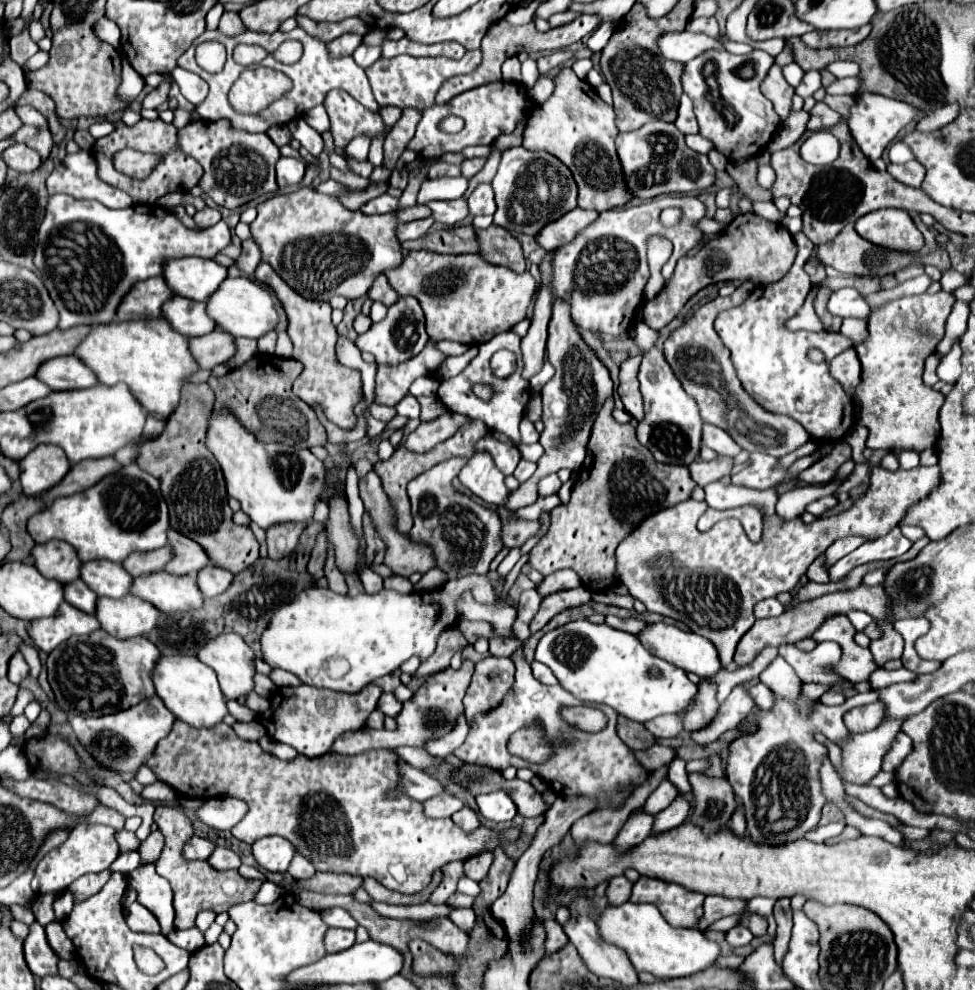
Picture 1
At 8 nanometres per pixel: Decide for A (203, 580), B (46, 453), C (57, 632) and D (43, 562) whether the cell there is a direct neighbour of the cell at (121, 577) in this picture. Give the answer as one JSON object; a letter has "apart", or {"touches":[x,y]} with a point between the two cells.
{"A":"apart","B":"apart","C":"apart","D":{"touches":[80,570]}}

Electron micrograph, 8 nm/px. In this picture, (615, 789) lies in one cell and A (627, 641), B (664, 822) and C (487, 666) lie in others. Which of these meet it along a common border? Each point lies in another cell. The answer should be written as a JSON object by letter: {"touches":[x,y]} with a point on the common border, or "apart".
{"A":{"touches":[570,693]},"B":"apart","C":{"touches":[502,698]}}

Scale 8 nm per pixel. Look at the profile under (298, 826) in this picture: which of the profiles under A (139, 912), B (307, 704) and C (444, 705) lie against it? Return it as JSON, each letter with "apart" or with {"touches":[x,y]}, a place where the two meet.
{"A":"apart","B":{"touches":[313,757]},"C":{"touches":[362,751]}}

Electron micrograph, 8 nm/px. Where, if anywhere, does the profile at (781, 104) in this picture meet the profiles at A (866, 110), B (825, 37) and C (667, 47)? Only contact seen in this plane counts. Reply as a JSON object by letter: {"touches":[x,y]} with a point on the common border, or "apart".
{"A":"apart","B":"apart","C":"apart"}

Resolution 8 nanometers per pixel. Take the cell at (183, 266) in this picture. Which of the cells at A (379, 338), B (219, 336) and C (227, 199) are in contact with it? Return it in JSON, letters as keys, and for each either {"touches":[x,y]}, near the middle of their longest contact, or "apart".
{"A":"apart","B":"apart","C":"apart"}

